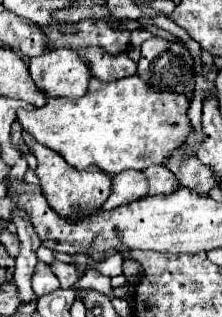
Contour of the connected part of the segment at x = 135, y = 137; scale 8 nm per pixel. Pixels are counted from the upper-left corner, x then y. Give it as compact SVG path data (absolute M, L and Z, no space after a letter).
M138 75L110 83L92 77L86 95L78 99L54 97L44 107L18 109L18 123L38 143L60 153L74 169L96 165L106 175L116 175L126 169L144 171L148 165L162 165L192 133L186 117L188 105L184 95L158 93Z

